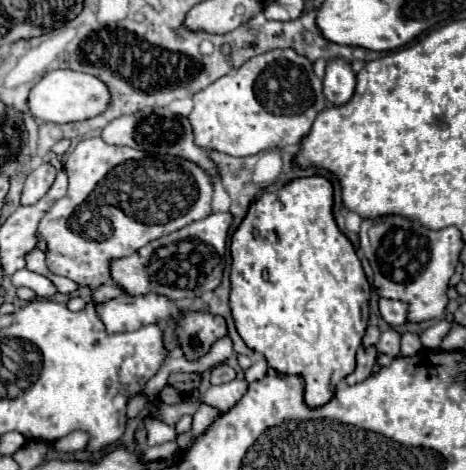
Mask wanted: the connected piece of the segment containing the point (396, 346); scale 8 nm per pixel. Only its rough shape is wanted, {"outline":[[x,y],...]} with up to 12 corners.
{"outline":[[394,330],[382,334],[378,354],[401,356],[400,336]]}

